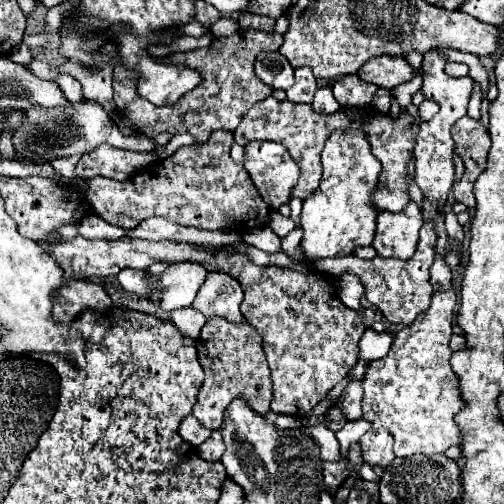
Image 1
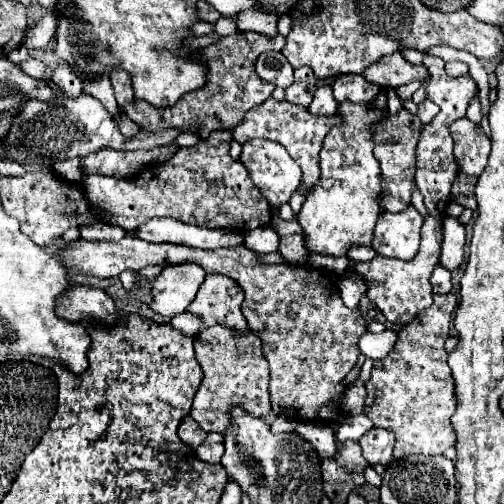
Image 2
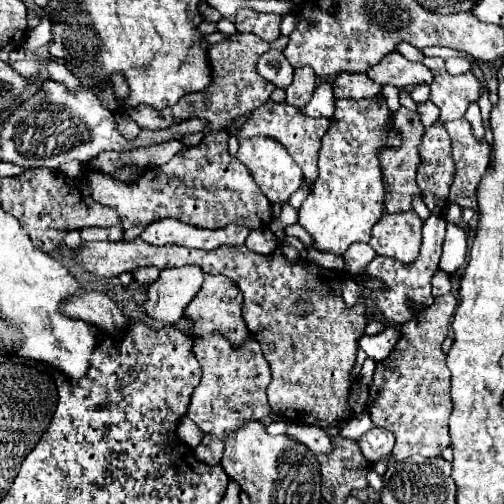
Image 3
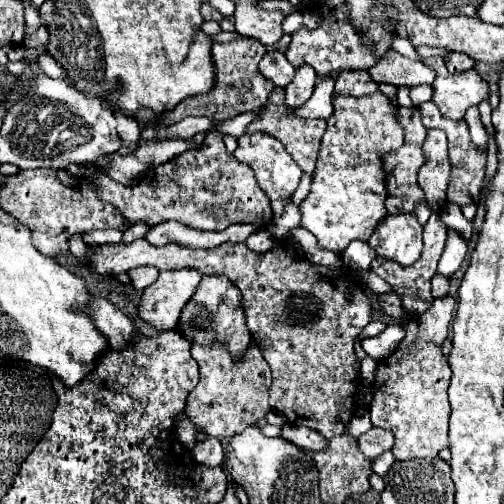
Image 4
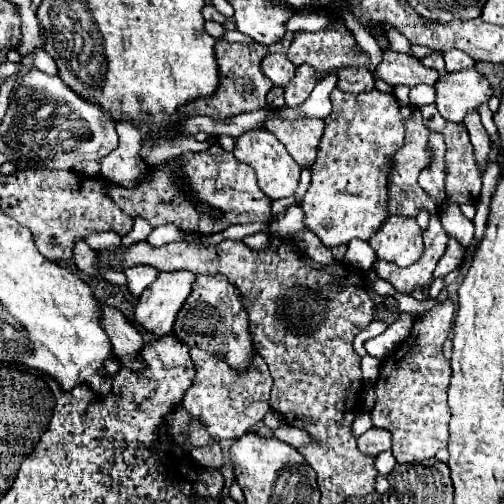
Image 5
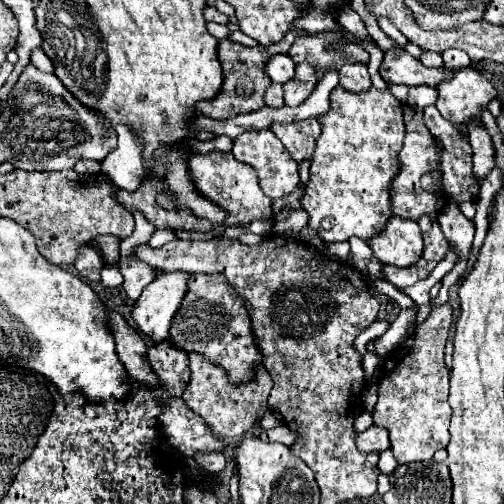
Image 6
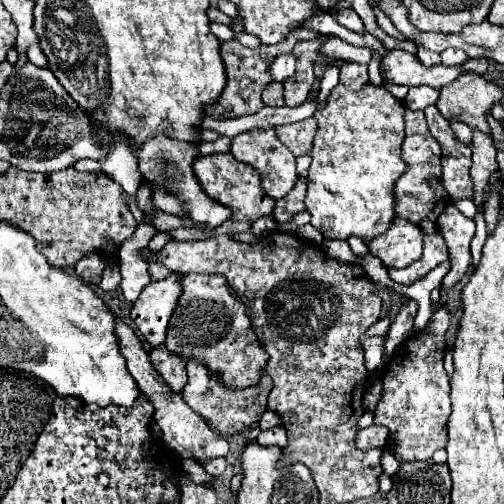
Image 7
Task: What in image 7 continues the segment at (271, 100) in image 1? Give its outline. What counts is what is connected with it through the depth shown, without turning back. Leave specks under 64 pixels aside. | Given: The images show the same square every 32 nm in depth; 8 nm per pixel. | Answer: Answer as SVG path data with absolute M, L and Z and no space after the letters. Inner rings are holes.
M306 118L294 124L286 124L286 126L276 126L276 134L282 140L282 144L286 144L286 148L296 156L304 156L312 150L312 140L316 136L316 120L314 118Z

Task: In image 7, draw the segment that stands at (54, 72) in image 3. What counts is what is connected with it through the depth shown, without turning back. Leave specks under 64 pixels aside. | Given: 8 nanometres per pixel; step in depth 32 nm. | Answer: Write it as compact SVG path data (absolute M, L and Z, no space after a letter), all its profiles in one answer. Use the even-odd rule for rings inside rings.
M30 46L30 48L28 48L28 60L30 60L32 64L36 64L38 68L44 68L44 70L50 68L50 66L48 66L48 60L46 60L46 56L44 56L44 52L42 52L38 46Z

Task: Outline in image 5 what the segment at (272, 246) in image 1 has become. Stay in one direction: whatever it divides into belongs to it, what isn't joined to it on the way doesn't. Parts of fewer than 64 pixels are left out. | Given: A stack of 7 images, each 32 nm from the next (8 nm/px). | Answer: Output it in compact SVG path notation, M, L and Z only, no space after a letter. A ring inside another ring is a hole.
M258 232L258 234L247 236L243 242L252 249L264 249L266 246L270 246L269 238L268 232Z

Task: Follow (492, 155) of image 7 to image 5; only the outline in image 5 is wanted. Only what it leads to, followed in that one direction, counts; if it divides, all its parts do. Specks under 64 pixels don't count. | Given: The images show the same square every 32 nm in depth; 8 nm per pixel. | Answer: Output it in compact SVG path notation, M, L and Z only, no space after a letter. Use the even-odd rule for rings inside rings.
M468 112L468 116L464 118L464 124L468 128L470 142L472 142L474 152L476 152L476 160L480 162L480 166L484 170L486 168L486 162L488 162L488 152L490 152L490 136L484 130L478 112Z

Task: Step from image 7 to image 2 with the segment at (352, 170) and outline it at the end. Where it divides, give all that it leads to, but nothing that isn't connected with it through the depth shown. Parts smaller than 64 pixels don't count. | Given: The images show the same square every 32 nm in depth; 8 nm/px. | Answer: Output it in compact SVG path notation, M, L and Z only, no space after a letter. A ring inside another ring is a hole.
M342 102L338 114L344 118L344 124L332 128L324 138L324 148L320 152L320 182L306 196L298 216L308 254L346 256L354 244L368 246L380 216L380 206L376 202L376 196L382 192L380 162L372 154L374 142L370 128L374 122L386 118L386 112L380 112L370 104Z

